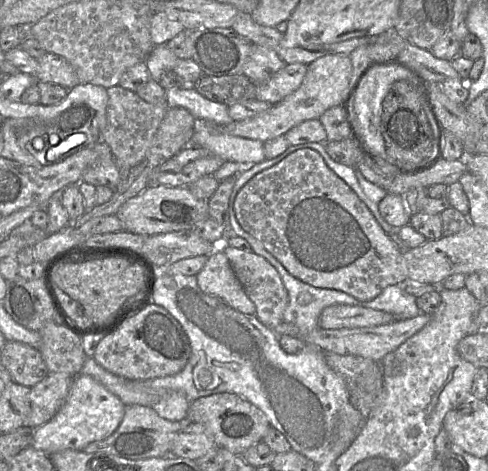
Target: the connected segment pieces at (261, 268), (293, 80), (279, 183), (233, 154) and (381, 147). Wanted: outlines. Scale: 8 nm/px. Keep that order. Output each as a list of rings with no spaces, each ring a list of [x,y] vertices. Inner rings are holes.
[[[226,241],[222,242],[224,244],[219,243],[220,249],[224,251],[245,293],[254,303],[257,318],[264,326],[273,330],[283,321],[284,311],[289,301],[287,290],[277,270],[258,254],[228,246]]]
[[[302,63],[286,64],[267,82],[256,84],[255,100],[277,104],[296,91],[302,84],[307,72],[307,65]]]
[[[301,148],[285,156],[275,165],[255,174],[238,192],[234,200],[234,212],[242,228],[262,243],[264,248],[281,263],[287,272],[298,280],[316,288],[342,291],[360,301],[371,301],[386,287],[402,284],[406,281],[402,253],[382,229],[367,205],[332,170],[328,168],[322,156],[309,148]]]
[[[196,121],[189,146],[205,148],[224,162],[253,165],[265,159],[262,141],[230,135],[223,129],[223,125],[209,121]]]
[[[397,61],[372,64],[362,76],[354,96],[349,98],[344,106],[354,134],[361,137],[368,150],[377,158],[399,169],[409,164],[418,166],[434,158],[433,139],[438,132],[439,121],[427,98],[421,78],[403,64]]]

